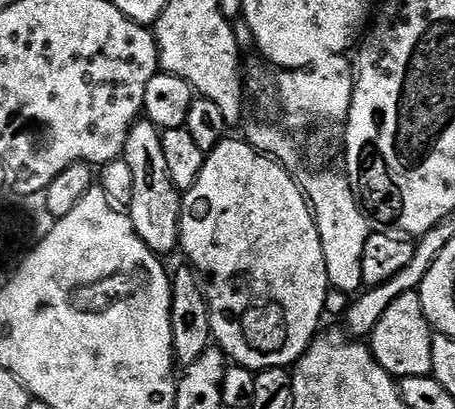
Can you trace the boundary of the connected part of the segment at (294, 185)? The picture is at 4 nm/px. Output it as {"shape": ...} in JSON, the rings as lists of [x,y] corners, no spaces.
{"shape":[[[226,137],[212,151],[207,152],[202,165],[202,173],[198,173],[198,181],[189,191],[183,192],[180,205],[179,250],[188,254],[187,262],[202,280],[215,346],[219,347],[235,366],[249,367],[254,372],[265,371],[271,367],[291,368],[304,356],[308,346],[321,330],[320,318],[324,315],[324,306],[328,303],[328,295],[330,296],[326,257],[322,257],[322,237],[318,237],[316,218],[312,216],[312,209],[308,206],[307,198],[299,182],[294,178],[293,172],[279,159],[262,154],[251,143],[243,138],[240,139]]]}

